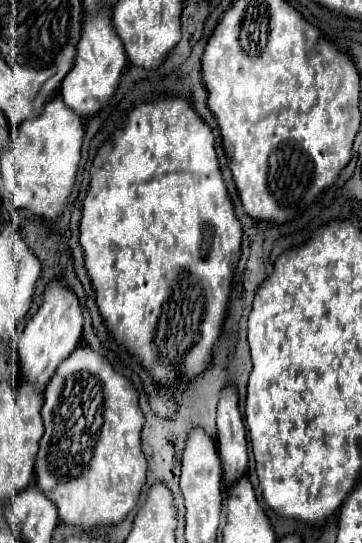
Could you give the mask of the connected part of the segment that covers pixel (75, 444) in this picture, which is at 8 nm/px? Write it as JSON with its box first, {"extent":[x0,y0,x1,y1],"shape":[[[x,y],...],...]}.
{"extent":[36,346,146,526],"shape":[[[78,346],[58,374],[44,390],[44,436],[36,456],[36,484],[58,508],[58,518],[66,526],[112,526],[120,524],[126,514],[136,506],[142,486],[146,482],[146,456],[140,446],[140,430],[144,416],[138,406],[136,388],[118,374],[112,364],[88,346]]]}

